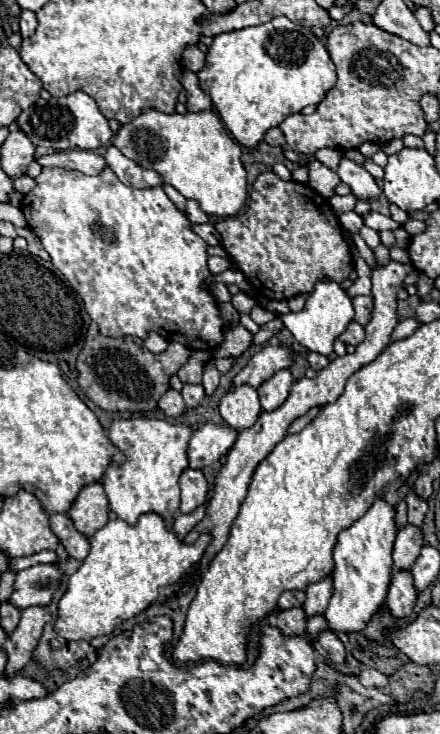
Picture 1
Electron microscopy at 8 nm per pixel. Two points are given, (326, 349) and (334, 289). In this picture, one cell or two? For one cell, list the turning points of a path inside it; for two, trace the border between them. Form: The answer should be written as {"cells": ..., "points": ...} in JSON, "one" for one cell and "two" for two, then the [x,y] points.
{"cells":"one","points":[[323,334]]}

